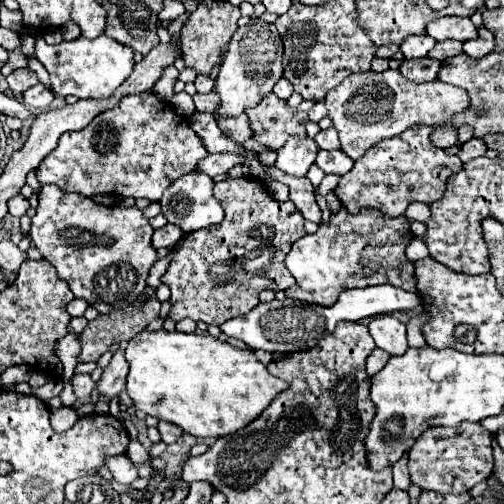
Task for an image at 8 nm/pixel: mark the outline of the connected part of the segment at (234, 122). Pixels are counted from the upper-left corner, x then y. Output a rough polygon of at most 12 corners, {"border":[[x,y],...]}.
{"border":[[248,116],[220,118],[220,130],[234,142],[252,136]]}

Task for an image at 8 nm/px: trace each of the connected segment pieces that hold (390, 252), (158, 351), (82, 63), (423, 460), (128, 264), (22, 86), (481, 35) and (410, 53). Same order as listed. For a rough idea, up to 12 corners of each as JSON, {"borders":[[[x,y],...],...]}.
{"borders":[[[344,208],[292,244],[288,298],[416,292],[406,216]],[[206,334],[128,340],[126,392],[196,438],[256,420],[290,386]],[[108,38],[48,46],[36,56],[56,94],[110,98],[134,52]],[[482,424],[432,428],[408,452],[422,490],[468,492],[492,474]],[[42,186],[30,238],[100,314],[156,262],[140,208]],[[30,68],[14,70],[6,78],[14,94],[22,94],[38,76]],[[484,26],[478,38],[464,42],[464,52],[482,58],[494,50],[494,36]],[[408,36],[400,44],[406,60],[424,58],[436,44],[430,36]]]}

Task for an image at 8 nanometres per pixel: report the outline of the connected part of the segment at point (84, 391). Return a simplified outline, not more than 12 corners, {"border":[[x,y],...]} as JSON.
{"border":[[74,374],[74,394],[78,398],[90,396],[94,382],[90,374]]}

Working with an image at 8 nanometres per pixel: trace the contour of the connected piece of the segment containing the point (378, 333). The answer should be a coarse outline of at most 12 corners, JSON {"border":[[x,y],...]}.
{"border":[[390,314],[370,320],[376,346],[390,356],[408,350],[406,326]]}

